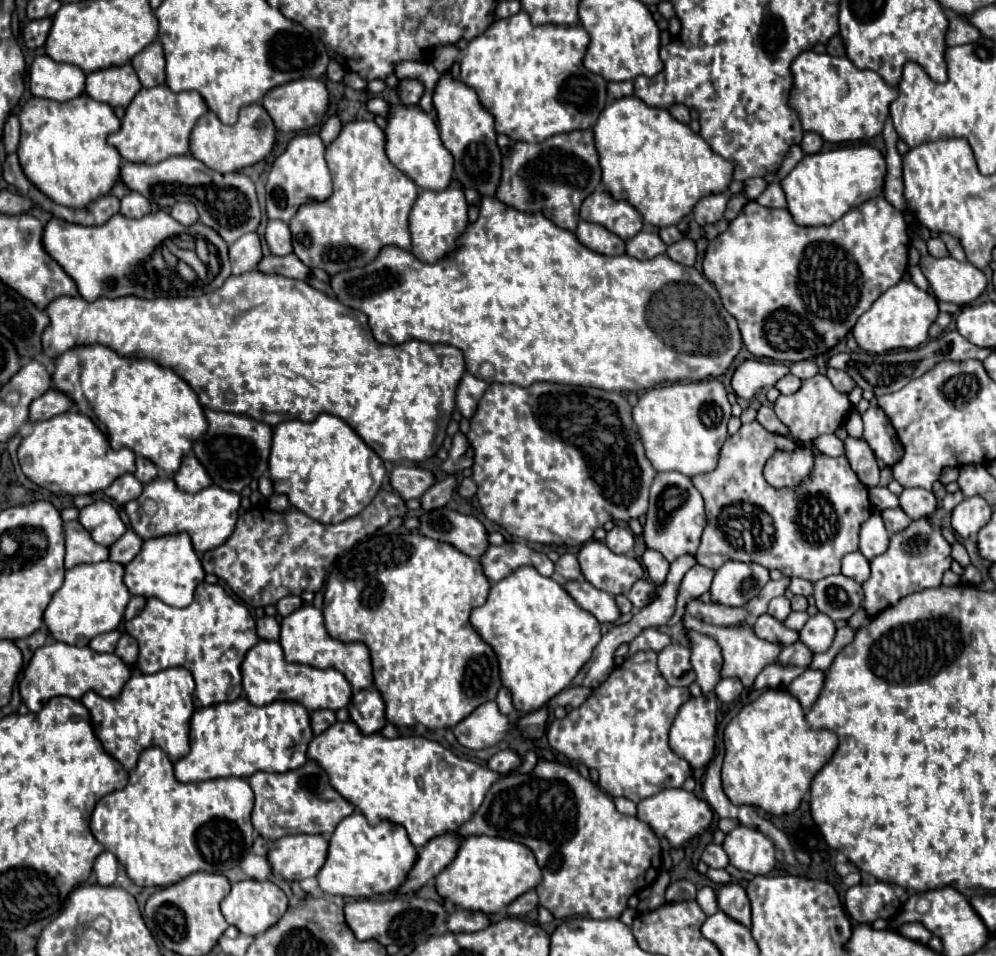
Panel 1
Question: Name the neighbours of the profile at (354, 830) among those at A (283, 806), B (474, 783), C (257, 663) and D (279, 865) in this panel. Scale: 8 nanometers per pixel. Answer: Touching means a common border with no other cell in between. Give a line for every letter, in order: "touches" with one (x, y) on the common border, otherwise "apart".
A: touches (340, 821)
B: touches (390, 822)
C: apart
D: touches (325, 857)

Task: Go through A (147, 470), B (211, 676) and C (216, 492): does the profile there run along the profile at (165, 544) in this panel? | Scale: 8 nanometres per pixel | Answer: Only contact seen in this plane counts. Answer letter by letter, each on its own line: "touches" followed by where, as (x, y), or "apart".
A: apart
B: touches (173, 606)
C: touches (174, 533)

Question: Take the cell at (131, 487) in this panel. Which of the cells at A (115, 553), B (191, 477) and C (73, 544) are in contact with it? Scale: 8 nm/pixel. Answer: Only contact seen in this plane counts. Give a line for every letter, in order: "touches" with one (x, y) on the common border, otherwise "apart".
A: apart
B: apart
C: apart

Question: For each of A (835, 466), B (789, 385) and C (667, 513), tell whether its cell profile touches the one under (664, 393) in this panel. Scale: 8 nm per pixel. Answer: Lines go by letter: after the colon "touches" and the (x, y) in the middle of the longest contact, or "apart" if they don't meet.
A: touches (716, 463)
B: apart
C: touches (676, 471)

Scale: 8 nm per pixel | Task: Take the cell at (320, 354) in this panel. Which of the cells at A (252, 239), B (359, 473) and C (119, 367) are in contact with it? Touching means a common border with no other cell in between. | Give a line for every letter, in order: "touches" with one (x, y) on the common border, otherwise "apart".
A: touches (243, 272)
B: touches (344, 422)
C: touches (138, 358)

